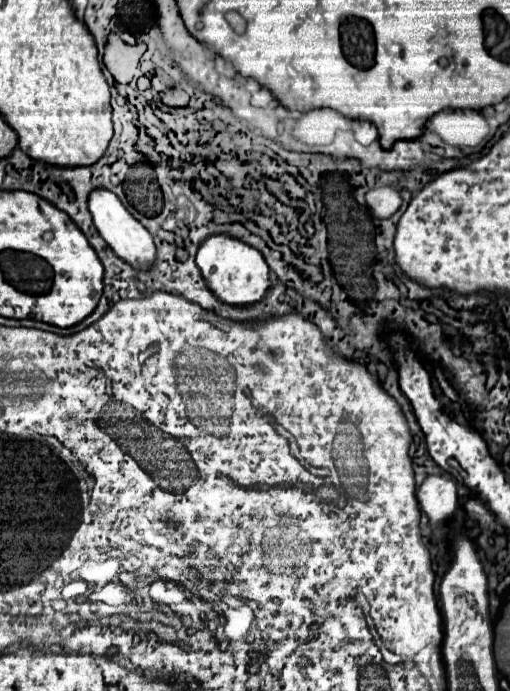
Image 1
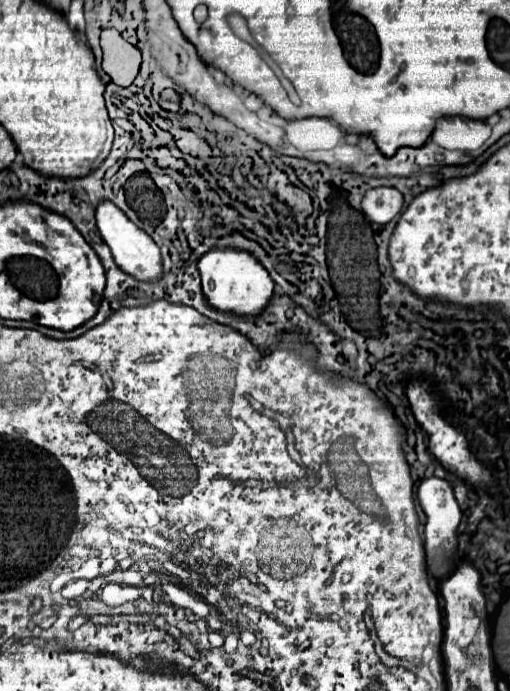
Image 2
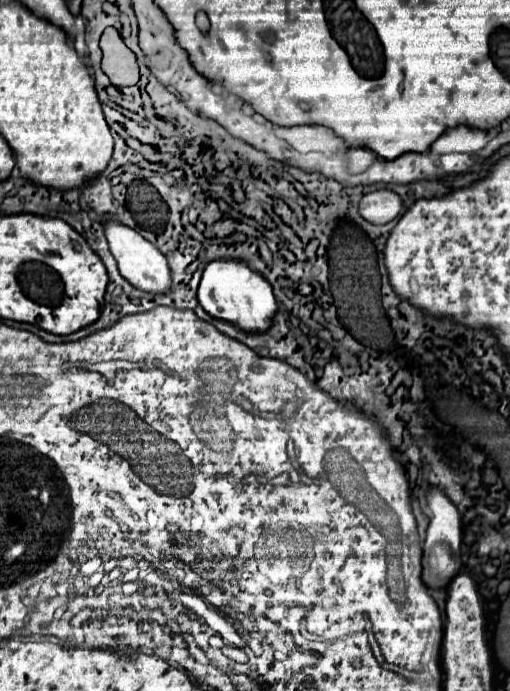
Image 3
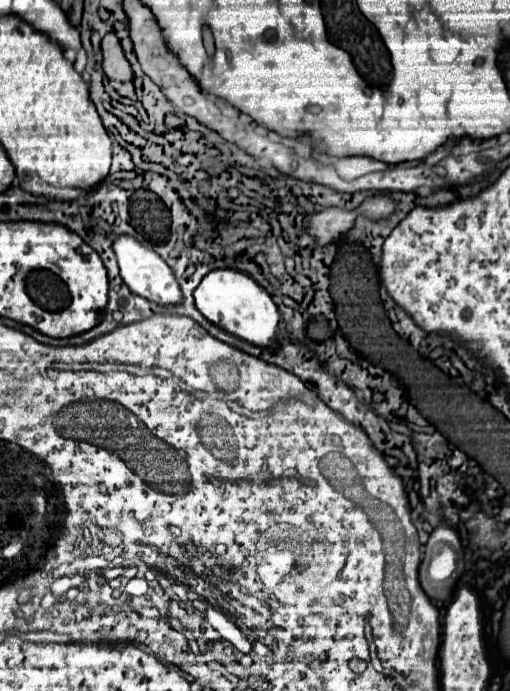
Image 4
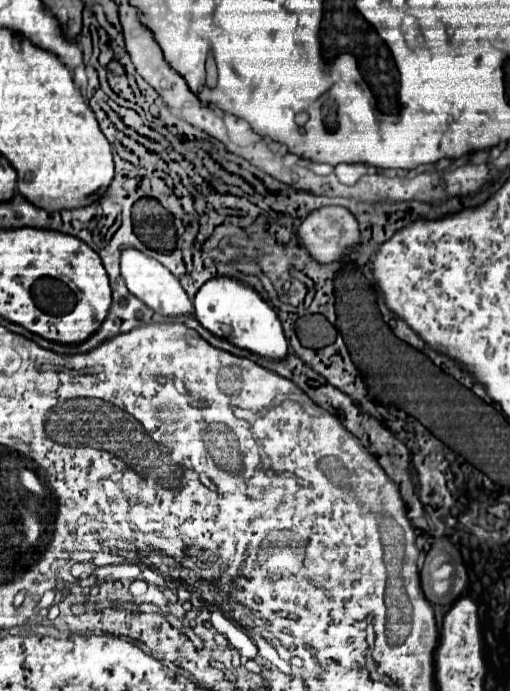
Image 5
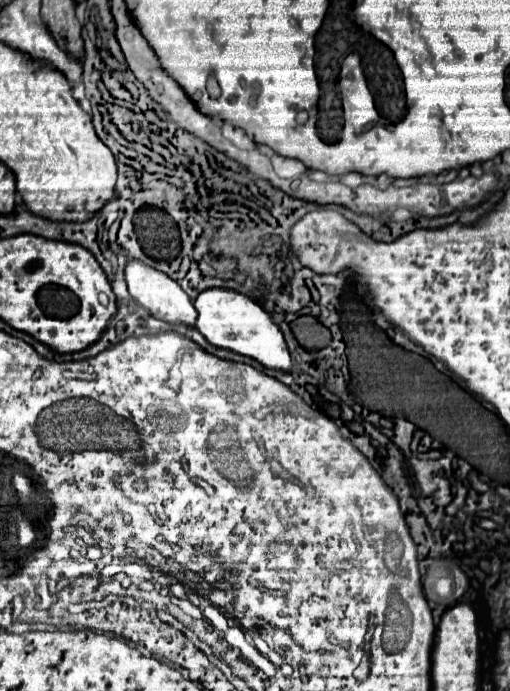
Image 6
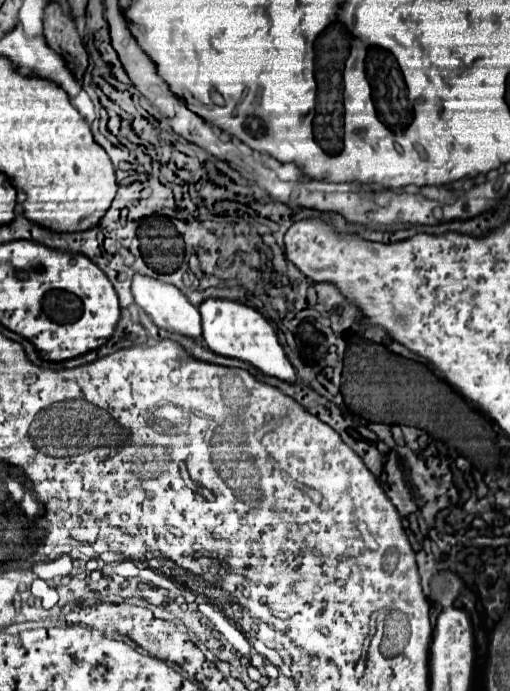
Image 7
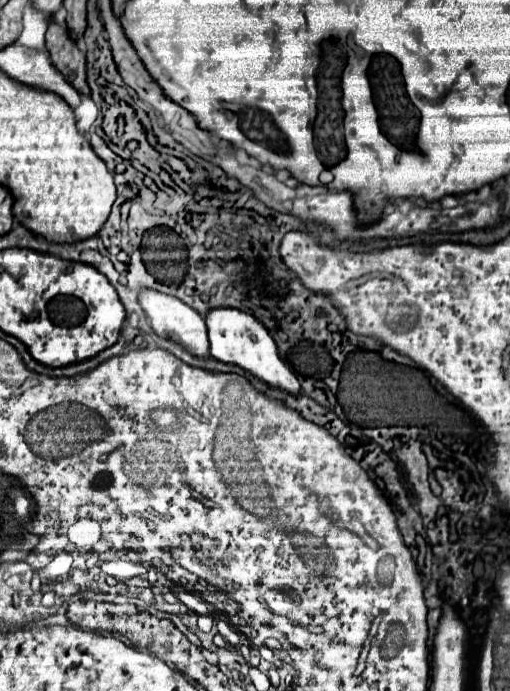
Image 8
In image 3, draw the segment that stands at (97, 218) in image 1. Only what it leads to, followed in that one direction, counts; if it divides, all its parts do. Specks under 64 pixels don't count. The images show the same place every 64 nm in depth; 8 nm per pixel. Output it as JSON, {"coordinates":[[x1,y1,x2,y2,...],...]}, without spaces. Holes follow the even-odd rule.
{"coordinates":[[106,216,102,222,102,228,104,228,106,240,110,244,110,252,118,262,118,270,126,280,130,280,130,284,134,284,136,288,142,288,146,292,154,292,154,294,170,290,170,270,168,270,166,258,152,242,148,242,134,228,124,226,116,216]]}

